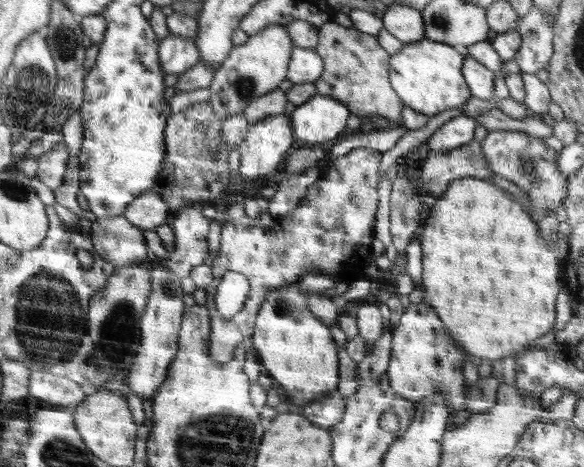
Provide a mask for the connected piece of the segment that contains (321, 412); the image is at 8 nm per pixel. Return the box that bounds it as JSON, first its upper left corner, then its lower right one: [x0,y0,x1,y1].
[300,391,345,429]

